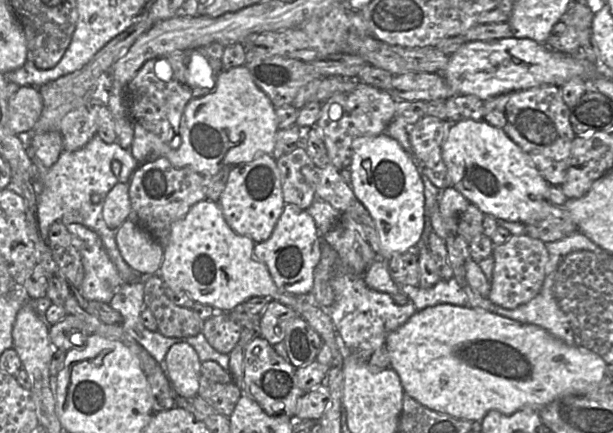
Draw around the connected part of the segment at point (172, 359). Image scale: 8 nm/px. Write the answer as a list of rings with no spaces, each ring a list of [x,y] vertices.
[[[173,344],[164,360],[164,372],[173,390],[186,397],[198,395],[201,363],[198,353],[190,344]]]

